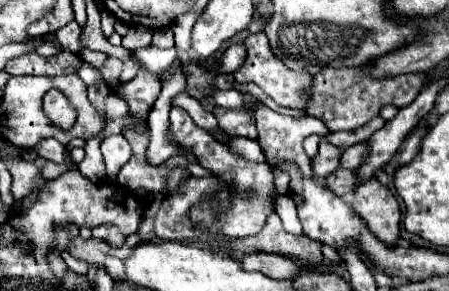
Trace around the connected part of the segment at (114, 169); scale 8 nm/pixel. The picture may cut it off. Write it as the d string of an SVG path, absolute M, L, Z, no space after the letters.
M107 136L101 140L101 154L105 158L107 176L115 178L121 166L131 158L131 146L123 136Z

